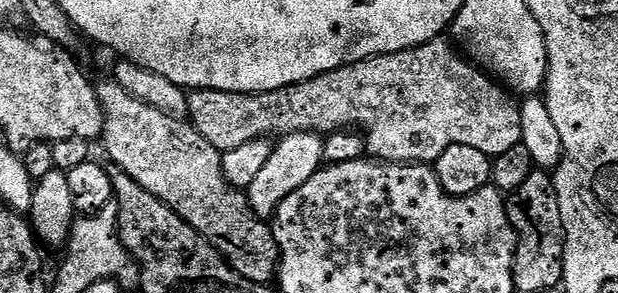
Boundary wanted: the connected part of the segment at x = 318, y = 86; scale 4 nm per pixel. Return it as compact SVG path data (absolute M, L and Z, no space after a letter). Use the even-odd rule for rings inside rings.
M444 37L393 55L375 55L277 91L253 95L214 89L188 91L187 118L196 131L222 153L239 149L251 139L283 137L296 131L331 133L355 129L364 137L367 154L382 163L432 165L438 157L442 157L442 153L446 153L446 149L450 149L450 145L470 145L481 153L495 157L521 146L522 137L522 113L517 96L479 66L469 62Z

